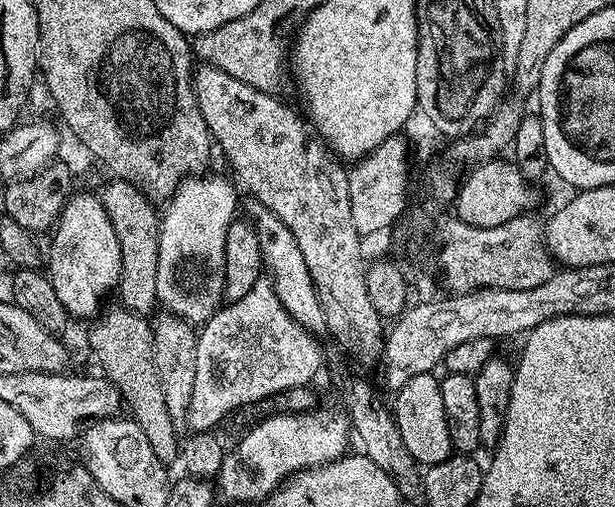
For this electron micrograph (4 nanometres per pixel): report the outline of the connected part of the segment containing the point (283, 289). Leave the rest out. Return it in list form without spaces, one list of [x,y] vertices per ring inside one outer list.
[[[250,202],[248,218],[253,227],[259,233],[259,249],[261,250],[261,261],[268,278],[273,281],[273,288],[287,313],[299,325],[303,325],[308,331],[321,333],[326,330],[325,318],[323,317],[323,305],[319,305],[319,297],[315,291],[315,285],[311,279],[311,273],[307,269],[307,261],[303,261],[303,252],[295,242],[295,237],[271,209],[264,207],[262,203]]]

